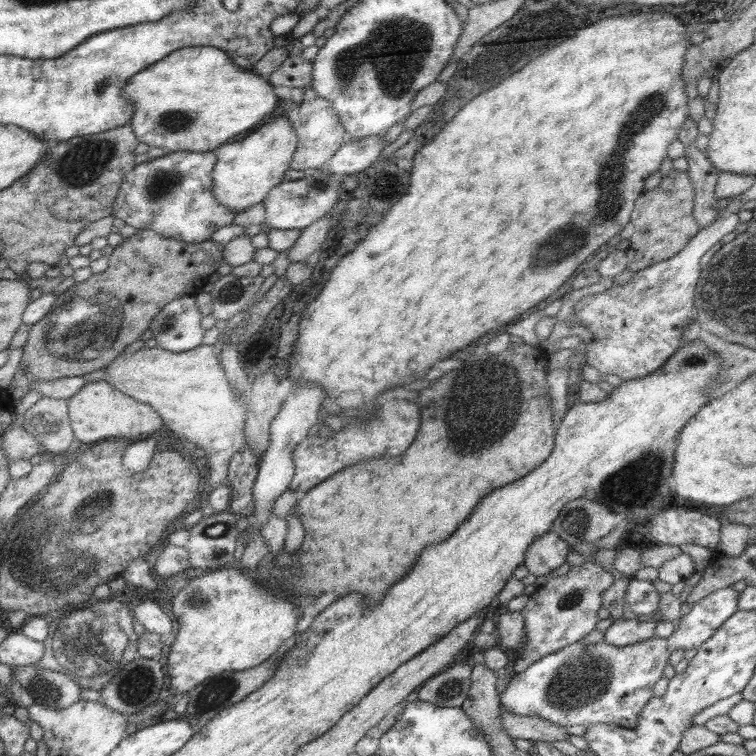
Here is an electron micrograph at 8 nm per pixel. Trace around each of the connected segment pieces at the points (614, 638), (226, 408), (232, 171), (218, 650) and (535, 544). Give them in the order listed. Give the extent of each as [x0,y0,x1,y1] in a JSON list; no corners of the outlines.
[[603,619,657,646],[104,345,248,488],[210,113,298,214],[167,567,299,696],[523,530,569,577]]

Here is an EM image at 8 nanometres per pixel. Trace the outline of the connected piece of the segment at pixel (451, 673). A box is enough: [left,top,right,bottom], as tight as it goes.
[418,663,470,707]

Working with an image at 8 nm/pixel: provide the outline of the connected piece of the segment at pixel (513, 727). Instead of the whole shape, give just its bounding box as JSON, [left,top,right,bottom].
[499,708,568,742]

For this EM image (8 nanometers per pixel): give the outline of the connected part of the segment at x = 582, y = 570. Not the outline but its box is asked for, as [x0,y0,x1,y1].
[512,560,614,674]

